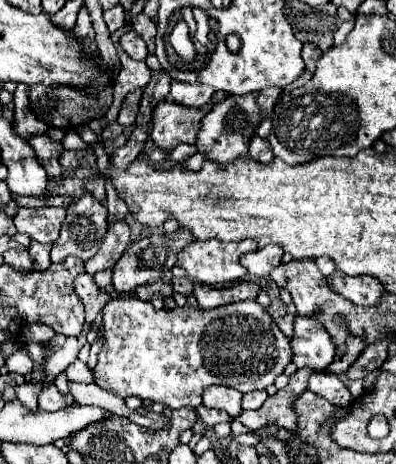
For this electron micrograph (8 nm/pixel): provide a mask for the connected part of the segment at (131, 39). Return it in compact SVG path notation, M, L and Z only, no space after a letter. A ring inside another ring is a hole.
M134 29L128 31L128 33L124 33L124 35L120 37L120 45L122 45L122 49L124 49L132 59L136 59L136 61L144 61L146 55L148 55L148 49L146 49L144 39L142 39Z

